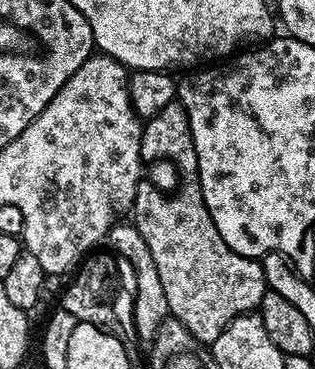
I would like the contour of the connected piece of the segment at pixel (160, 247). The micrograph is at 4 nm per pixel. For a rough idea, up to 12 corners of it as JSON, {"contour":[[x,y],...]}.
{"contour":[[182,104],[146,117],[133,223],[210,346],[269,290],[217,234]]}

